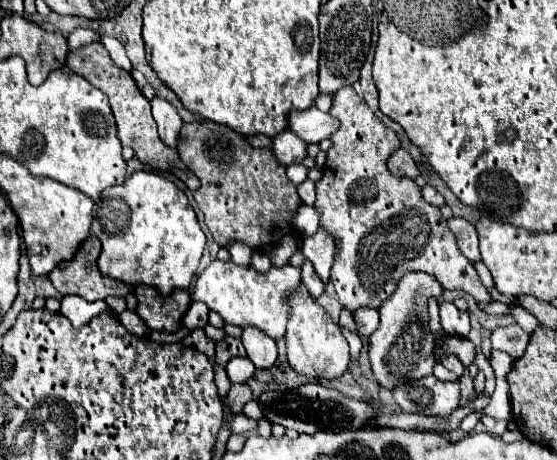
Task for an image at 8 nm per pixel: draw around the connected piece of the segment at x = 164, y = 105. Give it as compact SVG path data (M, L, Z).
M155 96L151 106L153 106L153 118L155 118L157 128L159 128L159 138L163 140L163 144L175 148L177 138L179 138L179 130L183 126L183 120L179 118L177 110L163 98Z

